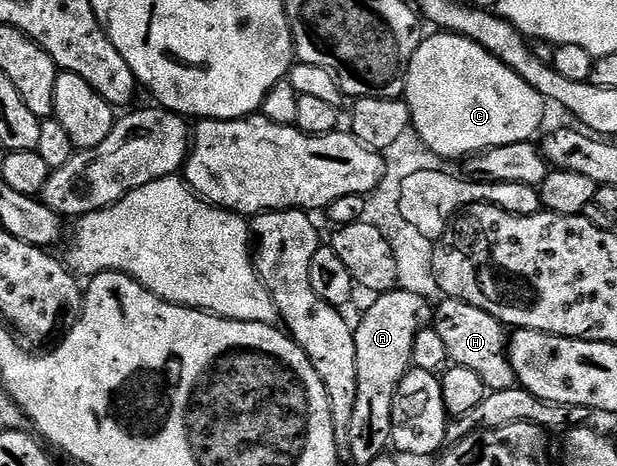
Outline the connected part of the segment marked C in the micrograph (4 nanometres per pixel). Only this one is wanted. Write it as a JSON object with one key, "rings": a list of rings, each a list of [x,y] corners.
{"rings":[[[445,30],[434,35],[438,36],[427,35],[418,45],[404,93],[412,127],[425,144],[436,155],[455,162],[485,148],[534,140],[548,109],[542,95],[475,40]]]}

